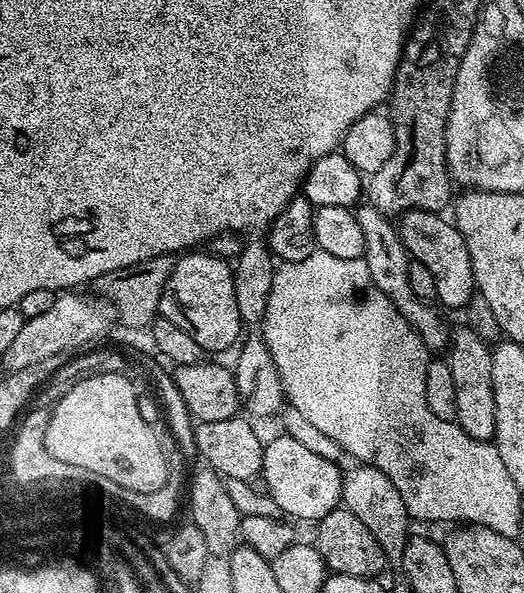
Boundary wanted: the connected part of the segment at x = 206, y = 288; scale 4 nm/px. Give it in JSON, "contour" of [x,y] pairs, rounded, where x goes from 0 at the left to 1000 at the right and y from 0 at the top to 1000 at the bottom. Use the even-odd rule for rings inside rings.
{"contour":[[[359,423],[334,435],[336,449],[332,457],[324,457],[324,470],[305,506],[303,533],[324,538],[324,545],[338,551],[347,551],[347,558],[355,558],[355,565],[370,570],[399,597],[420,595],[460,573],[462,543],[454,531],[454,504],[447,497],[445,449],[403,423],[382,425],[389,423]]]}

